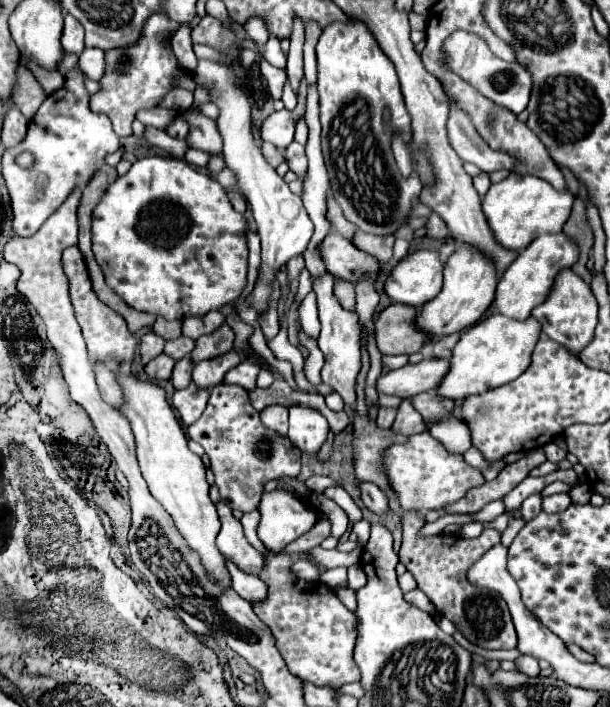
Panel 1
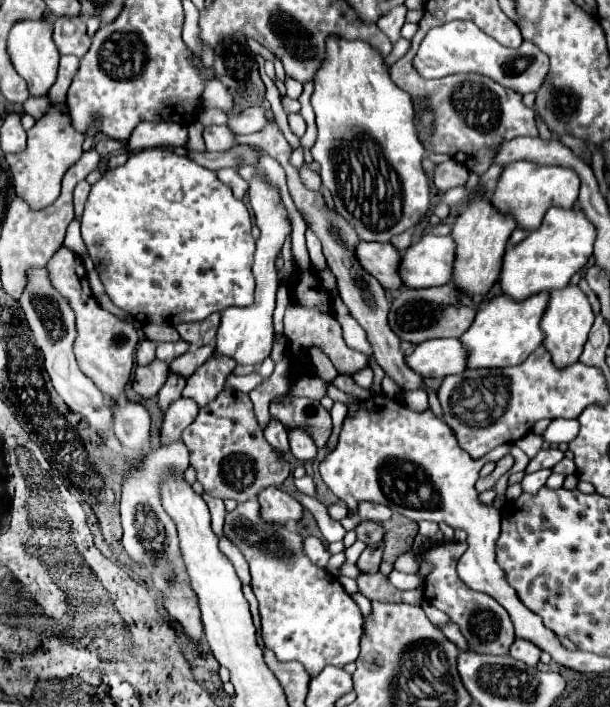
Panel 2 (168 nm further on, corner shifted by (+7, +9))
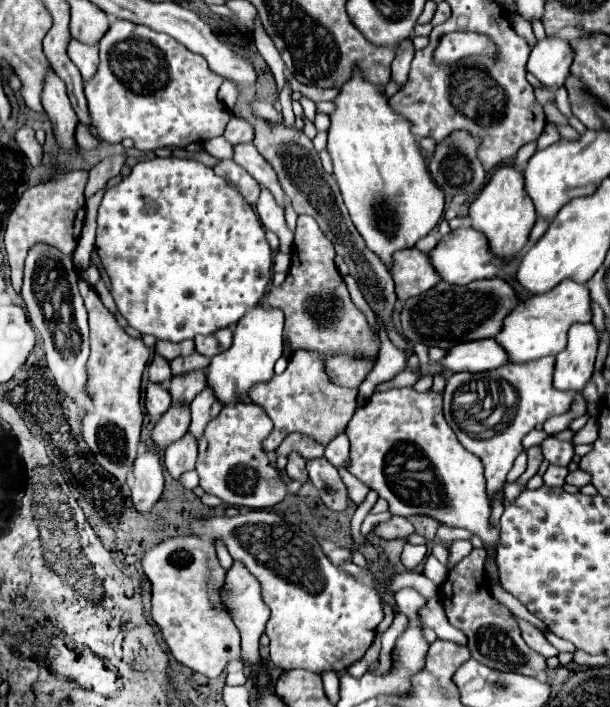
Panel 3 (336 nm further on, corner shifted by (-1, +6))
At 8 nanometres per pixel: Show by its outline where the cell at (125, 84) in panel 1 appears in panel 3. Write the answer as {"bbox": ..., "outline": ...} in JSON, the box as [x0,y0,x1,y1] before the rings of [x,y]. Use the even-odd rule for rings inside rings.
{"bbox":[84,20,232,150],"outline":[[[116,20],[108,32],[102,36],[100,40],[100,64],[98,64],[98,72],[84,84],[84,94],[86,94],[86,100],[88,100],[88,110],[90,110],[90,130],[104,142],[110,142],[110,144],[118,144],[122,142],[124,138],[132,138],[134,140],[134,146],[138,150],[156,150],[156,148],[186,148],[188,144],[192,142],[206,142],[214,136],[222,136],[228,120],[232,118],[232,114],[228,112],[228,108],[218,100],[218,88],[220,84],[224,82],[222,76],[214,74],[206,60],[194,52],[190,52],[188,48],[184,48],[182,44],[178,44],[172,36],[166,36],[166,34],[158,34],[146,26],[140,26],[140,24],[134,24],[130,20]]]}

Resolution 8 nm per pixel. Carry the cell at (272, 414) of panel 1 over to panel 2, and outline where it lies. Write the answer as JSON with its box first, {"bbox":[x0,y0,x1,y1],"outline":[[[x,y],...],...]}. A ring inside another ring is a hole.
{"bbox":[264,419,290,455],"outline":[[[272,419],[272,423],[266,427],[264,431],[264,437],[266,441],[282,455],[286,455],[290,451],[290,445],[288,445],[288,431],[284,429],[284,425],[278,421],[278,419]]]}

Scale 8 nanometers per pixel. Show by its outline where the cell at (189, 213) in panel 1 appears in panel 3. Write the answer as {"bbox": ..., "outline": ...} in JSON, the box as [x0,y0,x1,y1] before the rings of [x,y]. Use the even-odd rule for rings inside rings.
{"bbox":[96,158,272,342],"outline":[[[152,158],[142,160],[136,166],[132,166],[132,172],[122,178],[114,188],[106,190],[102,204],[98,208],[98,232],[96,232],[96,252],[110,276],[112,282],[112,296],[120,310],[120,314],[128,320],[132,328],[136,328],[140,334],[152,334],[160,340],[170,342],[182,342],[186,338],[194,338],[196,334],[214,334],[218,328],[236,324],[248,310],[252,310],[260,298],[264,296],[264,288],[270,282],[270,268],[272,268],[272,250],[264,238],[264,228],[260,224],[258,214],[252,210],[246,200],[242,200],[240,192],[226,184],[220,176],[214,174],[212,168],[204,166],[198,160],[182,160],[182,158]]]}

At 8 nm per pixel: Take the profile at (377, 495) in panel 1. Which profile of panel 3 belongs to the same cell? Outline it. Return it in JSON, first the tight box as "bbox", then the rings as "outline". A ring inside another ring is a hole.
{"bbox":[374,516,414,538],"outline":[[[392,516],[390,520],[376,524],[374,528],[374,534],[378,538],[404,538],[412,532],[414,532],[414,526],[406,518],[400,518],[400,516]]]}

